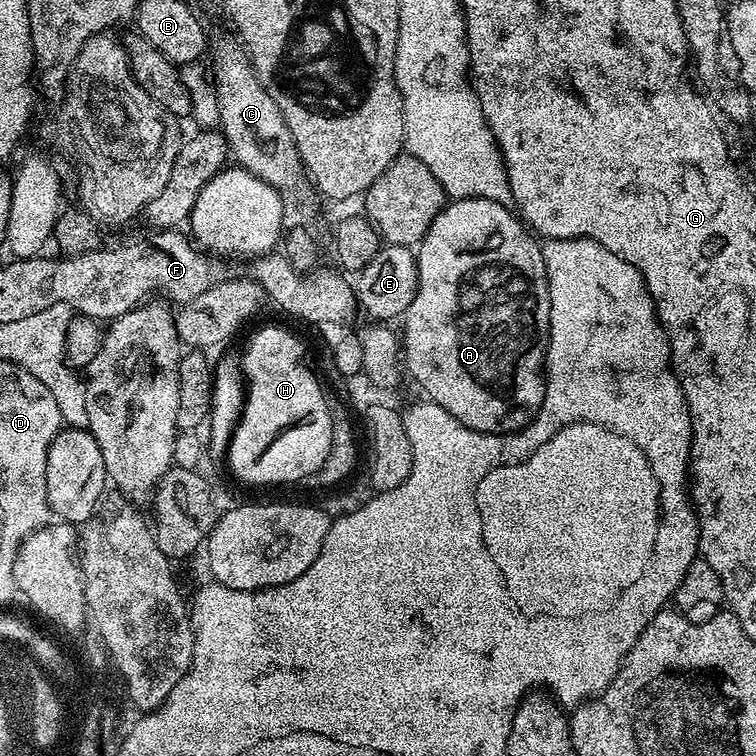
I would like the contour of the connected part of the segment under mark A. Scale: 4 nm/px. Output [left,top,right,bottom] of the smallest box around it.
[402,198,548,432]

